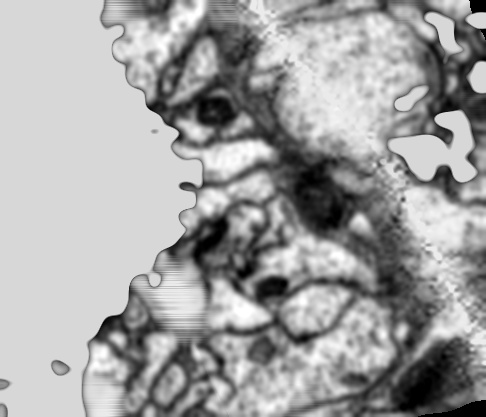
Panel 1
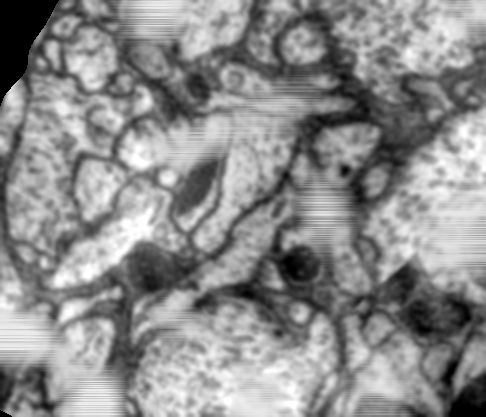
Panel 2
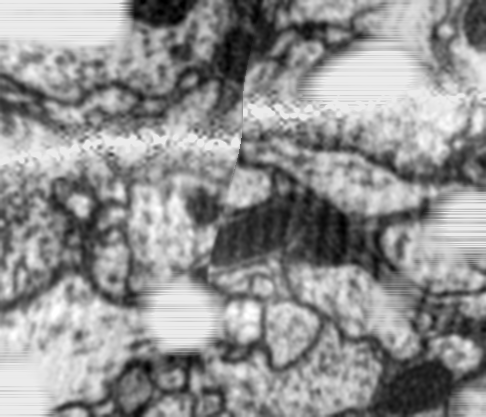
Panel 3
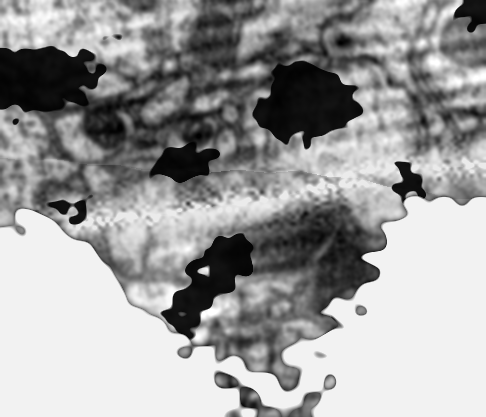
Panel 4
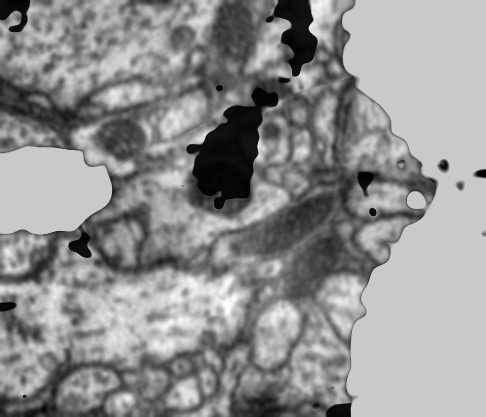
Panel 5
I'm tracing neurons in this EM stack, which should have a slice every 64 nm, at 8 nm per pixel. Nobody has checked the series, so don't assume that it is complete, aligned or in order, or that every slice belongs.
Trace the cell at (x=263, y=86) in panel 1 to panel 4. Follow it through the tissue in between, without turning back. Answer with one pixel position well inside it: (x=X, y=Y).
(x=230, y=113)

